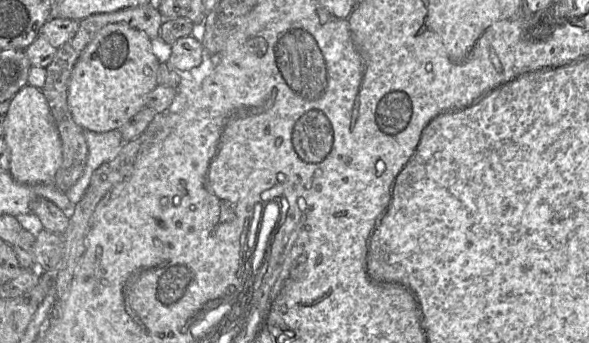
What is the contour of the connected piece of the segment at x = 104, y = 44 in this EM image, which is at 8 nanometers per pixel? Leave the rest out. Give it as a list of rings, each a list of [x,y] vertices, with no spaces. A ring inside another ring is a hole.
[[[125,23],[104,26],[85,47],[71,73],[67,103],[73,120],[92,132],[118,130],[145,106],[148,94],[158,85],[159,66],[144,32]]]

